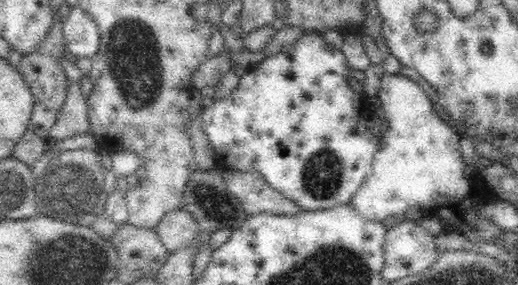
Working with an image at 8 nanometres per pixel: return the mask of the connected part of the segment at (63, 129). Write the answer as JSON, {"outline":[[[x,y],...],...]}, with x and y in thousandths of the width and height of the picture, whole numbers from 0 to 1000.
{"outline":[[[127,277],[131,312],[127,312],[127,361],[116,382],[108,432],[97,460],[100,495],[112,495],[104,516],[116,509],[116,495],[147,481],[147,474],[178,474],[174,425],[170,425],[170,368],[158,312],[143,298],[135,277]]]}

